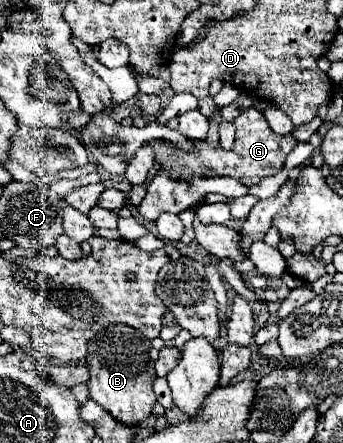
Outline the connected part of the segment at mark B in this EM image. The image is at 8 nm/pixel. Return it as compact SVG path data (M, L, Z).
M110 326L90 340L90 350L86 356L86 366L90 370L90 398L106 408L118 422L136 426L144 422L156 404L156 394L152 392L152 382L156 380L154 362L158 360L158 350L130 326Z

